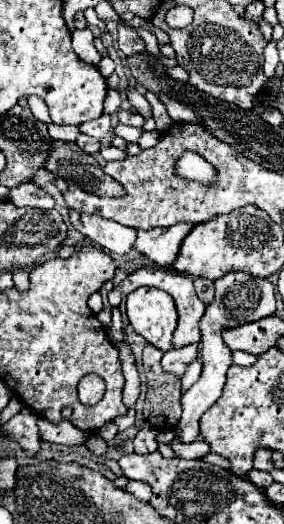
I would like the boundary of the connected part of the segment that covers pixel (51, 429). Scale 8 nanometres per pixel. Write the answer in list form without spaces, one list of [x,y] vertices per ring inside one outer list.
[[[40,418],[38,428],[40,428],[40,436],[52,444],[78,446],[78,444],[84,444],[88,438],[88,432],[72,426],[72,422],[68,418],[64,418],[60,424],[52,424],[46,418]]]

